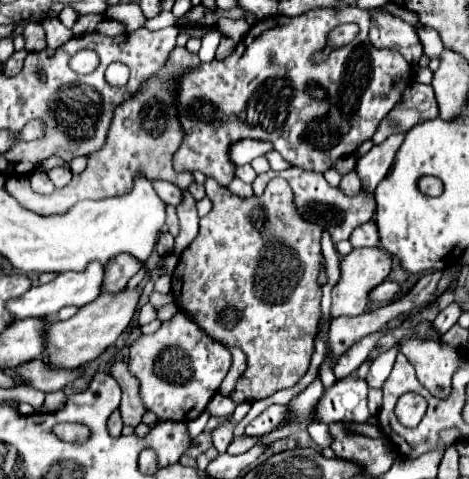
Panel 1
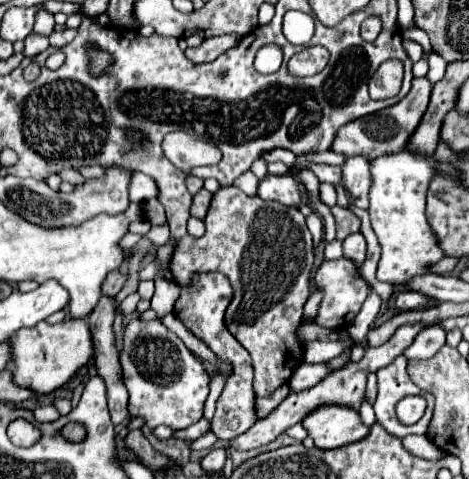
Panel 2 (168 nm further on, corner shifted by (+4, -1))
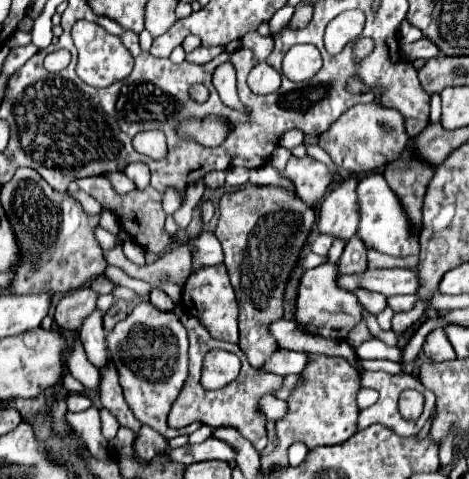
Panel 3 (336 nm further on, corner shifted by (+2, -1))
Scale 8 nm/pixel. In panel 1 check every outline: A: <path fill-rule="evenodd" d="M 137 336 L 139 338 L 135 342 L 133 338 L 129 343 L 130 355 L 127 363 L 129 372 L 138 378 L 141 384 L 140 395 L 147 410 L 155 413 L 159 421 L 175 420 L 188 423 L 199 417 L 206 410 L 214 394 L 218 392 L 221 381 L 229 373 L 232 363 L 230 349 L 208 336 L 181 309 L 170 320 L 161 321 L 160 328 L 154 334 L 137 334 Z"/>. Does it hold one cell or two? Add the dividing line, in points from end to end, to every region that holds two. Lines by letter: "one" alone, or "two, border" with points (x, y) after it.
A: one

